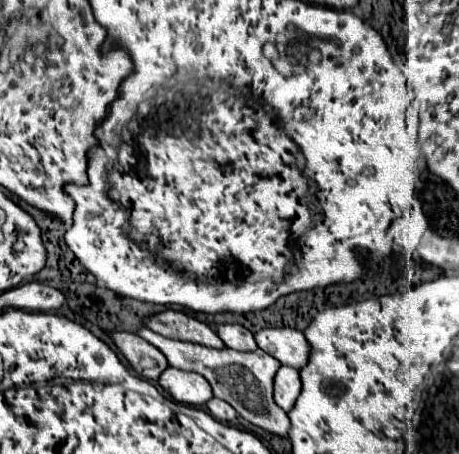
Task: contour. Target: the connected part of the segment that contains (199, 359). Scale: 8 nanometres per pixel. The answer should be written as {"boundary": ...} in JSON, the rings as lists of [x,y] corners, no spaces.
{"boundary":[[[147,327],[139,329],[139,335],[145,341],[149,341],[151,345],[155,345],[157,349],[161,349],[171,367],[201,373],[211,383],[213,395],[217,399],[229,401],[231,407],[243,419],[247,419],[249,423],[265,429],[269,433],[275,433],[279,437],[289,437],[289,417],[285,411],[281,411],[281,407],[277,407],[277,403],[273,399],[273,379],[281,367],[281,363],[277,363],[277,359],[273,359],[273,355],[269,355],[261,349],[257,349],[253,353],[241,353],[235,349],[209,349],[209,347],[201,347],[197,343],[167,339],[163,335],[157,335],[155,331],[149,331]]]}

